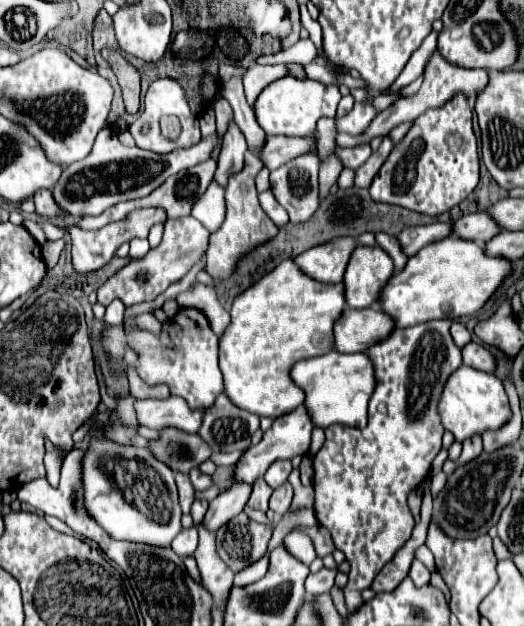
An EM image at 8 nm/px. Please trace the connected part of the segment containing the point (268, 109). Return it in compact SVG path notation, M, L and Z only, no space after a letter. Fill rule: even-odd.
M286 76L278 78L278 82L272 82L272 86L266 86L266 90L262 90L262 94L254 102L254 114L266 134L308 136L322 116L336 116L340 98L342 94L338 92L338 86L322 86L320 82L314 82L310 78L298 80L294 76Z

